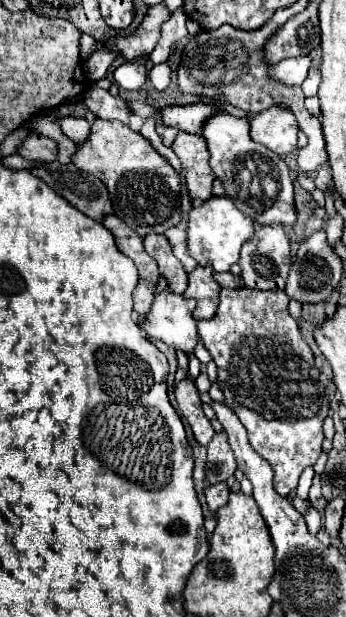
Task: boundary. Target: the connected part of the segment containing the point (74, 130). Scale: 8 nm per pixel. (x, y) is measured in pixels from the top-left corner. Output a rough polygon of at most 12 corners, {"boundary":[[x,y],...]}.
{"boundary":[[83,117],[59,119],[65,135],[81,145],[91,135]]}

